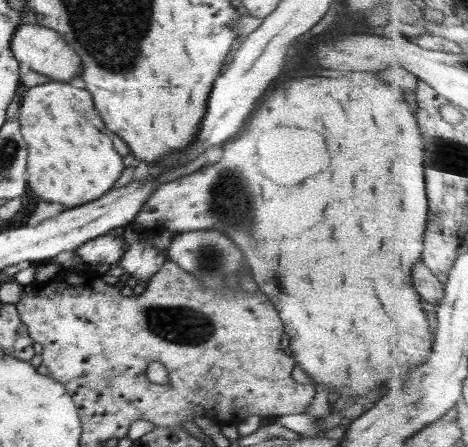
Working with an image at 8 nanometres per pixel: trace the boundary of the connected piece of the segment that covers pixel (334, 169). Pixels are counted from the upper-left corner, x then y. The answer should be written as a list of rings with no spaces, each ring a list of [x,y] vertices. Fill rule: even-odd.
[[[354,72],[354,74],[346,74],[342,78],[298,78],[298,80],[284,82],[262,102],[262,106],[256,110],[256,113],[249,117],[242,130],[242,136],[224,146],[224,156],[220,162],[216,162],[210,168],[200,168],[192,174],[158,185],[145,200],[132,223],[137,224],[145,232],[155,234],[160,234],[165,230],[180,233],[195,230],[219,230],[232,239],[237,248],[241,250],[243,257],[246,258],[248,266],[252,268],[254,282],[268,296],[268,300],[276,306],[275,309],[282,318],[285,338],[289,341],[288,349],[292,350],[291,358],[294,360],[294,365],[298,365],[318,385],[330,387],[332,392],[341,394],[341,396],[356,396],[356,394],[364,396],[364,394],[378,392],[384,386],[406,386],[408,374],[414,368],[426,365],[435,350],[435,332],[432,330],[429,314],[424,308],[425,302],[416,288],[412,272],[415,266],[423,261],[428,216],[430,216],[430,202],[428,202],[428,192],[426,192],[426,170],[424,170],[426,148],[424,148],[424,136],[422,136],[418,122],[418,118],[412,112],[410,102],[406,100],[404,90],[388,88],[372,72]],[[274,126],[308,128],[308,130],[320,132],[328,144],[330,166],[324,172],[318,172],[314,178],[302,180],[300,184],[290,186],[290,188],[274,184],[274,180],[270,180],[270,178],[264,178],[264,174],[260,172],[260,134],[272,130]],[[264,234],[268,240],[274,238],[276,246],[272,246],[270,242],[268,242],[268,246],[262,246],[260,240],[264,240]]]

